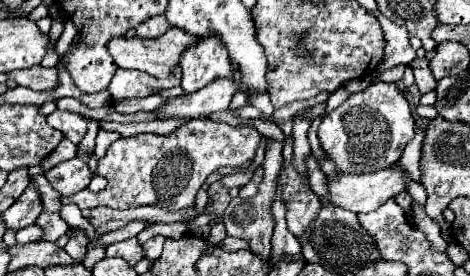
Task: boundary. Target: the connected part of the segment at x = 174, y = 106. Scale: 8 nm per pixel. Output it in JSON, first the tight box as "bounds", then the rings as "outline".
{"bounds":[157,78,239,118],"outline":[[[219,78],[195,94],[169,98],[167,104],[157,110],[163,112],[165,118],[203,118],[211,112],[227,110],[237,90],[239,88],[231,78]]]}

